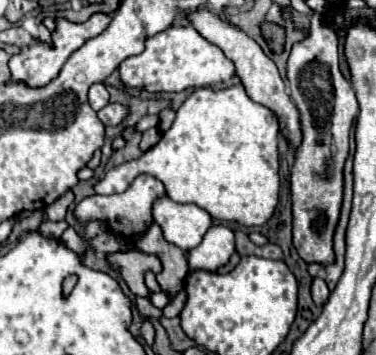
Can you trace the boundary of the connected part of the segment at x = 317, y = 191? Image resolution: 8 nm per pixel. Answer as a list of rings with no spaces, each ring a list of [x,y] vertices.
[[[311,18],[309,34],[293,44],[287,60],[287,84],[301,112],[303,142],[291,170],[293,246],[305,262],[333,262],[333,230],[343,198],[343,164],[349,154],[351,126],[359,104],[351,84],[339,70],[339,40],[325,18]]]

